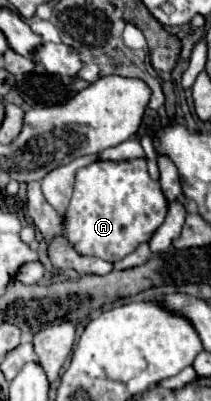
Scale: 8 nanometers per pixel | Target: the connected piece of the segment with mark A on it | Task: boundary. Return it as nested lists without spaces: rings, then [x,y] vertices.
[[[98,160],[76,174],[74,194],[70,208],[64,218],[60,218],[40,192],[40,182],[28,184],[26,200],[28,216],[34,220],[36,228],[50,242],[56,234],[66,230],[72,246],[80,254],[98,256],[108,262],[118,262],[130,252],[134,252],[142,242],[148,242],[158,226],[166,218],[168,202],[162,194],[160,182],[152,180],[146,170],[146,160],[122,160],[104,162]]]

